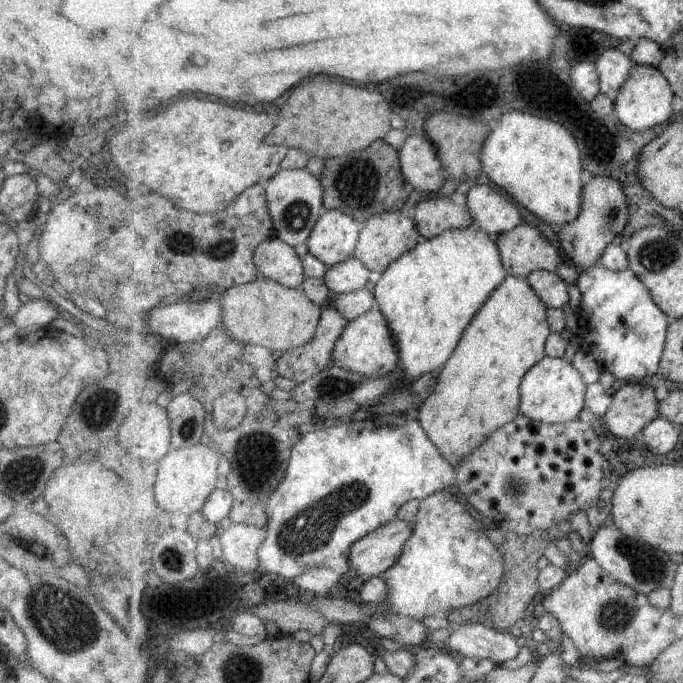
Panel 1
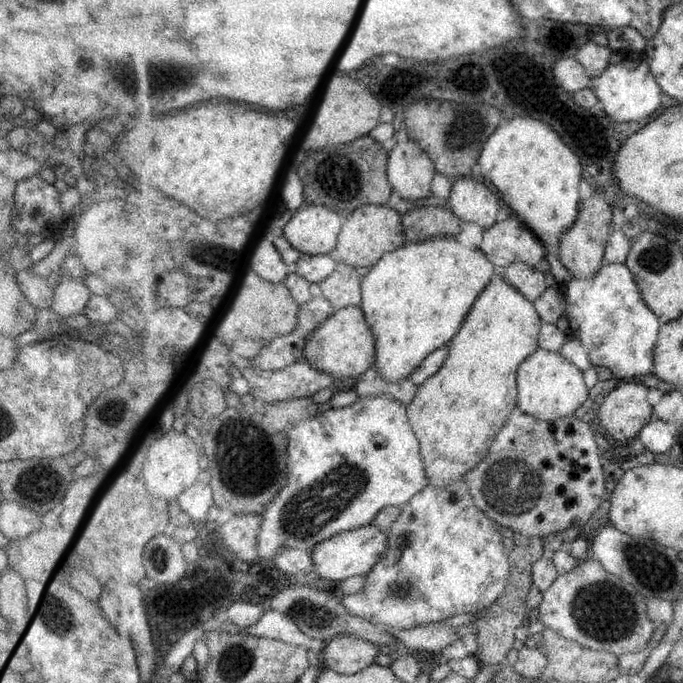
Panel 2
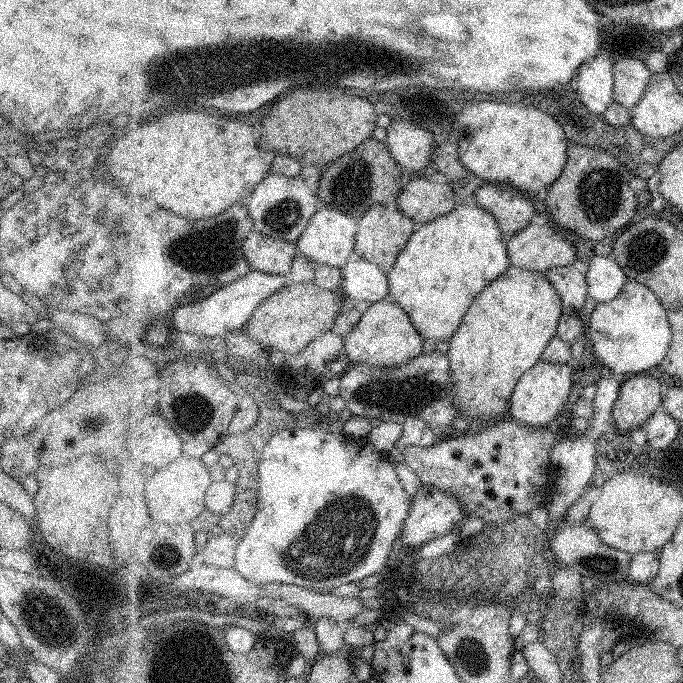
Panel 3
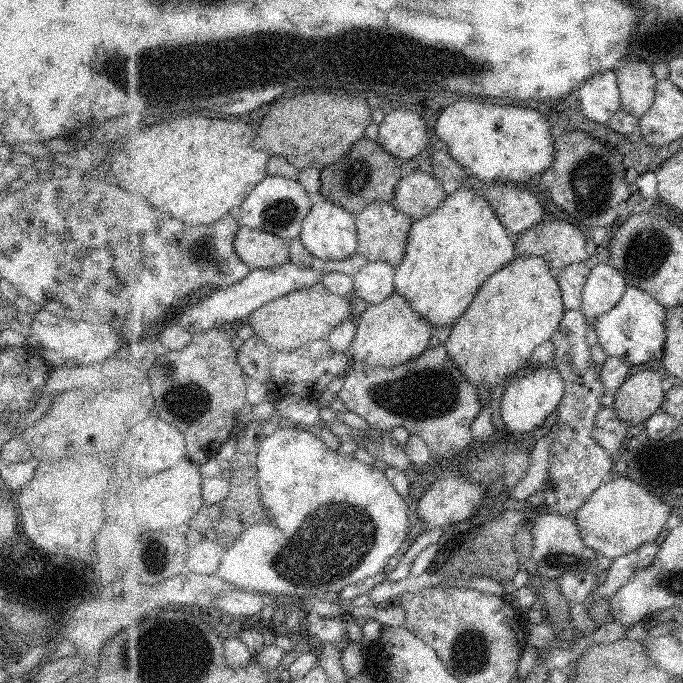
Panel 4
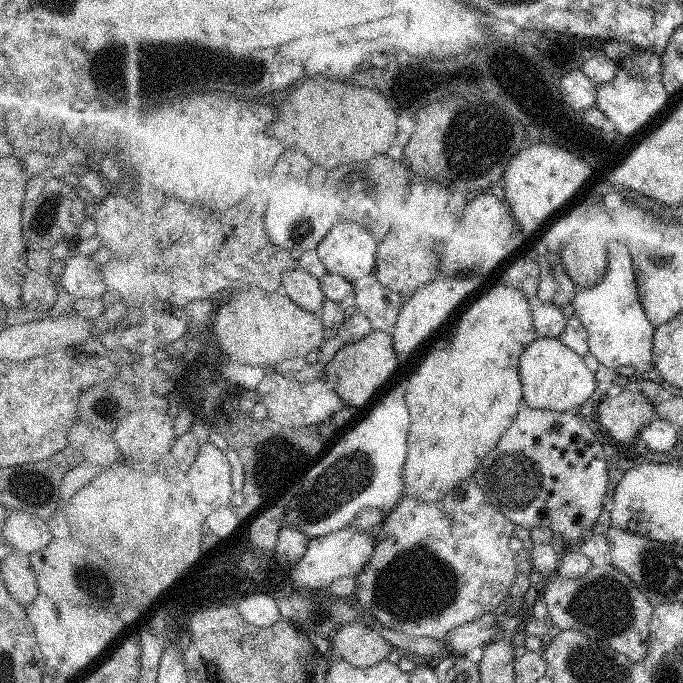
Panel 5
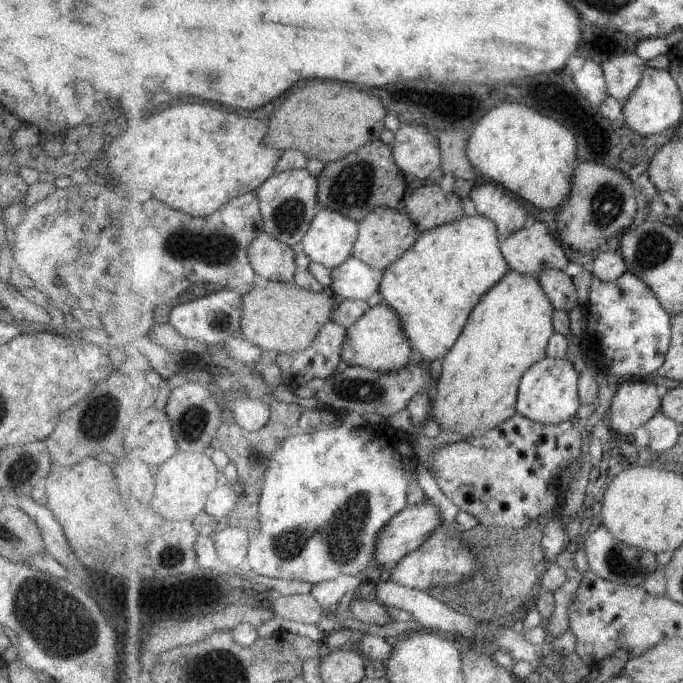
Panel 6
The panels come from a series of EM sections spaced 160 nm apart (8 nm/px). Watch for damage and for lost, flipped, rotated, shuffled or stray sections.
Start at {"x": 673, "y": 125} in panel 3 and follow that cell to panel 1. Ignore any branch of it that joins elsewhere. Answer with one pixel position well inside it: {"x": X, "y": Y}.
{"x": 646, "y": 100}

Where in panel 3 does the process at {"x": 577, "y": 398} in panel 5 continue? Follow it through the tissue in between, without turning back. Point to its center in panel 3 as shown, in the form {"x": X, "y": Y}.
{"x": 544, "y": 392}

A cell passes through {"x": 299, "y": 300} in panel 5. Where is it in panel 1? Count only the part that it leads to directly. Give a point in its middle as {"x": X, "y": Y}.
{"x": 277, "y": 260}

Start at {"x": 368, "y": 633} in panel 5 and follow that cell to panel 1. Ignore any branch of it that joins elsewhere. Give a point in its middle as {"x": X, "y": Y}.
{"x": 354, "y": 664}

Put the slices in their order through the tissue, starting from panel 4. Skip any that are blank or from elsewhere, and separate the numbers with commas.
4, 3, 6, 1, 2, 5

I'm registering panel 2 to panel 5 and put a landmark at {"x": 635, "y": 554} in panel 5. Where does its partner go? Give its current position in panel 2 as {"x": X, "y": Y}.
{"x": 632, "y": 557}

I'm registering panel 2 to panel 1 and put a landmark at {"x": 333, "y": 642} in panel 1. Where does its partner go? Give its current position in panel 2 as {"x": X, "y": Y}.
{"x": 323, "y": 636}

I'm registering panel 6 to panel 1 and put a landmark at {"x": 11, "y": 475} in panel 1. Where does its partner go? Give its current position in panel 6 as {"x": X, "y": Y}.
{"x": 11, "y": 475}

